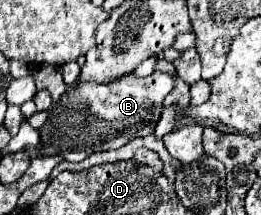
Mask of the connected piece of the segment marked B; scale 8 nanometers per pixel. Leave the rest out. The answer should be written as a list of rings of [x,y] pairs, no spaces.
[[[154,72],[146,78],[120,78],[110,84],[88,82],[88,86],[68,86],[62,100],[48,112],[46,124],[40,128],[42,156],[62,154],[70,162],[80,162],[92,152],[112,150],[126,144],[130,138],[148,136],[154,132],[162,114],[162,100],[174,88],[170,74]]]

